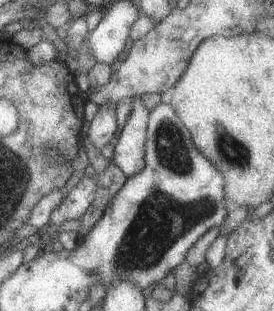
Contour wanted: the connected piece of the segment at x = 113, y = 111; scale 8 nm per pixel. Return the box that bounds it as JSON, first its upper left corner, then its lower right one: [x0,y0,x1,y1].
[85,104,120,149]

